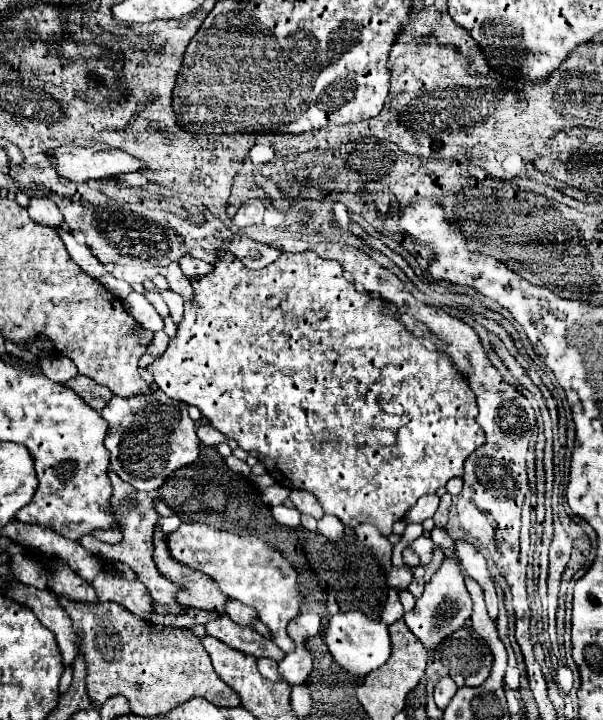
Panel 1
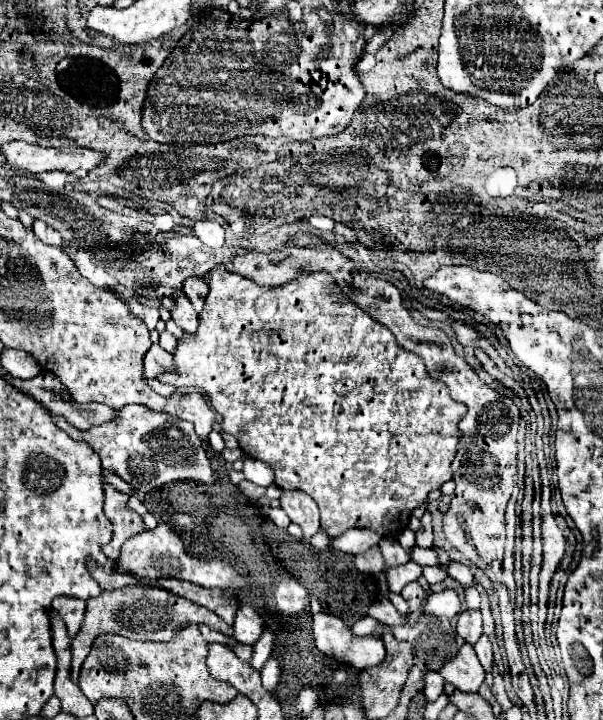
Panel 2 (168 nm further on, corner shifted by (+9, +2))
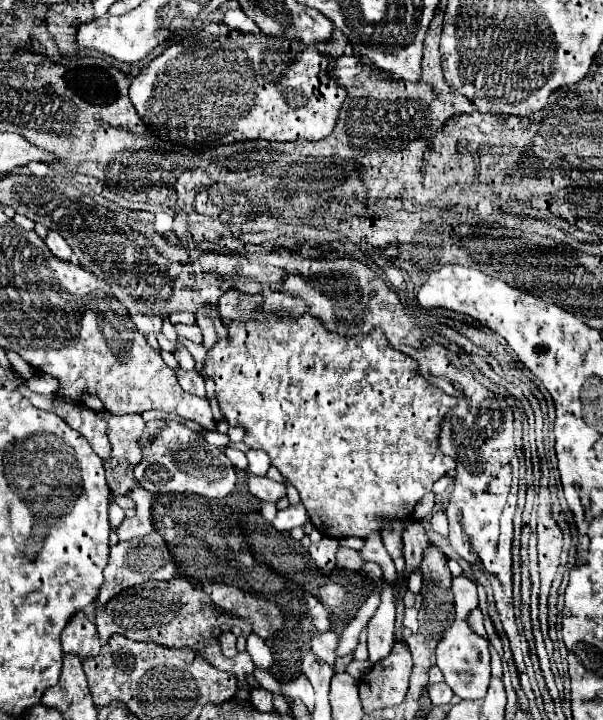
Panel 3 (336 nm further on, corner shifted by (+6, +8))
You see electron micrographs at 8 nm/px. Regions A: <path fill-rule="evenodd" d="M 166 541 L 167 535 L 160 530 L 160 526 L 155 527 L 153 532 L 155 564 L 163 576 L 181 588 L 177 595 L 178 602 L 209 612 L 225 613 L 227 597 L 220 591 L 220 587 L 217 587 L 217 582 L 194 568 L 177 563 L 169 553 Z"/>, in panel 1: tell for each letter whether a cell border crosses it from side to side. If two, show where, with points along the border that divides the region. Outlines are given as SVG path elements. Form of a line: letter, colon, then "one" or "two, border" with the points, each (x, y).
A: one

